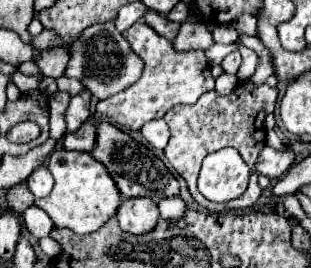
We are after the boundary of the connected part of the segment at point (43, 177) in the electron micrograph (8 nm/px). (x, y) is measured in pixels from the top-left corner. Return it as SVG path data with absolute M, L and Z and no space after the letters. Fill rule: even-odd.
M44 163L38 165L38 167L30 173L30 177L28 177L28 185L30 185L30 191L34 193L36 199L40 199L40 197L48 197L48 193L52 191L54 179L52 179L52 175L50 175L50 171L48 171L48 167L46 167Z

